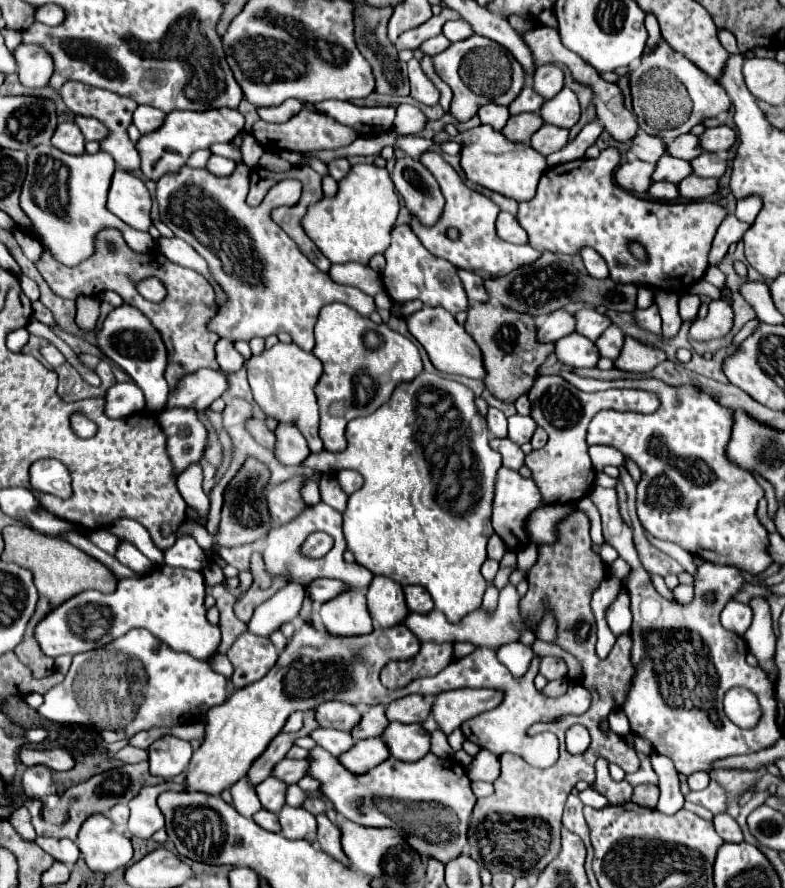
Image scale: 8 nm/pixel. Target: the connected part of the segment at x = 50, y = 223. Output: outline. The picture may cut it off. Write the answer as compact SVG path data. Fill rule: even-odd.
M37 145L29 151L27 177L21 191L21 209L31 221L33 233L51 251L53 259L67 267L75 267L95 253L95 237L101 229L119 229L129 249L135 253L147 253L155 247L155 241L141 231L129 229L119 217L107 211L107 191L115 173L115 161L107 153L95 155L67 155L53 145ZM61 171L67 177L67 201L61 203Z

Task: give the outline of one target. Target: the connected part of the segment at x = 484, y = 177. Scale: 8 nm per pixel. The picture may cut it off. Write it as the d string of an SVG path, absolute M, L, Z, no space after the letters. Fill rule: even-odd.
M479 125L475 129L459 133L457 137L451 137L446 131L441 131L435 134L433 141L437 144L441 144L443 141L459 143L461 145L459 157L461 157L461 167L465 171L465 177L469 181L475 181L477 185L481 185L485 189L491 189L495 193L501 193L505 197L511 197L511 193L513 193L511 199L515 199L515 195L517 197L521 195L521 199L515 199L515 201L525 201L523 199L525 189L523 189L523 185L519 185L523 181L527 181L527 201L533 199L533 195L537 191L537 183L547 169L545 157L541 153L535 153L535 149L531 149L529 145L507 141L499 131L495 131L489 125ZM515 167L519 167L519 169L515 169Z

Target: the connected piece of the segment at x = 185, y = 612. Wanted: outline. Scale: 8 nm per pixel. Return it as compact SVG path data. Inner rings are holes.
M125 539L119 541L115 556L133 571L145 573L139 573L137 577L119 579L117 589L113 593L101 593L101 597L86 597L84 591L59 605L59 609L49 613L49 617L45 617L35 629L35 637L41 645L41 651L49 657L77 655L101 649L117 637L123 637L131 629L147 629L177 653L187 653L201 661L211 659L221 643L221 633L217 625L211 625L205 619L205 585L201 571L175 569L169 565L153 567L151 561Z

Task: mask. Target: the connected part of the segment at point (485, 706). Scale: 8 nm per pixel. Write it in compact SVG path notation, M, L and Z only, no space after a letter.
M453 689L435 695L431 715L439 729L449 735L463 721L493 709L501 703L501 693L495 689Z

